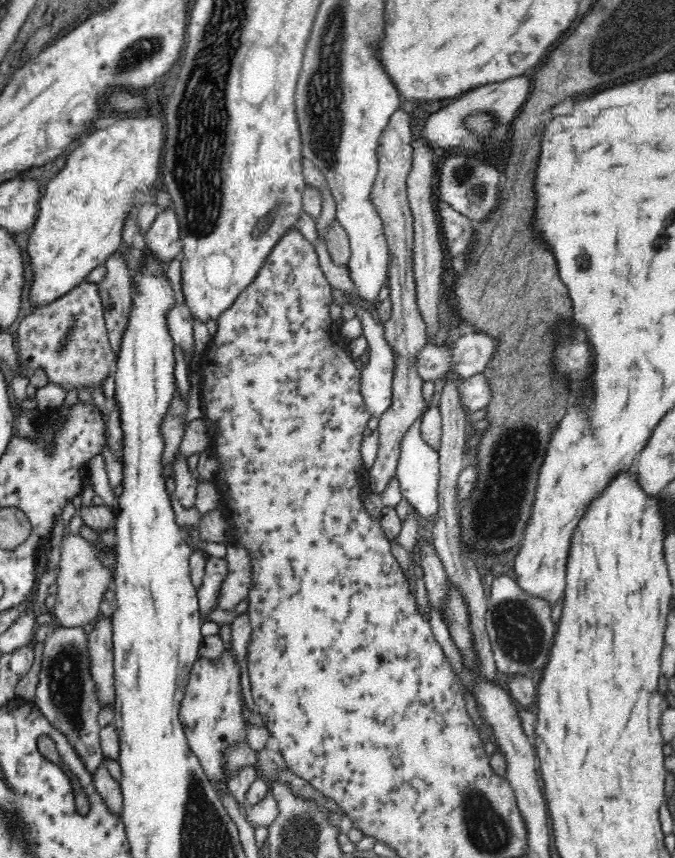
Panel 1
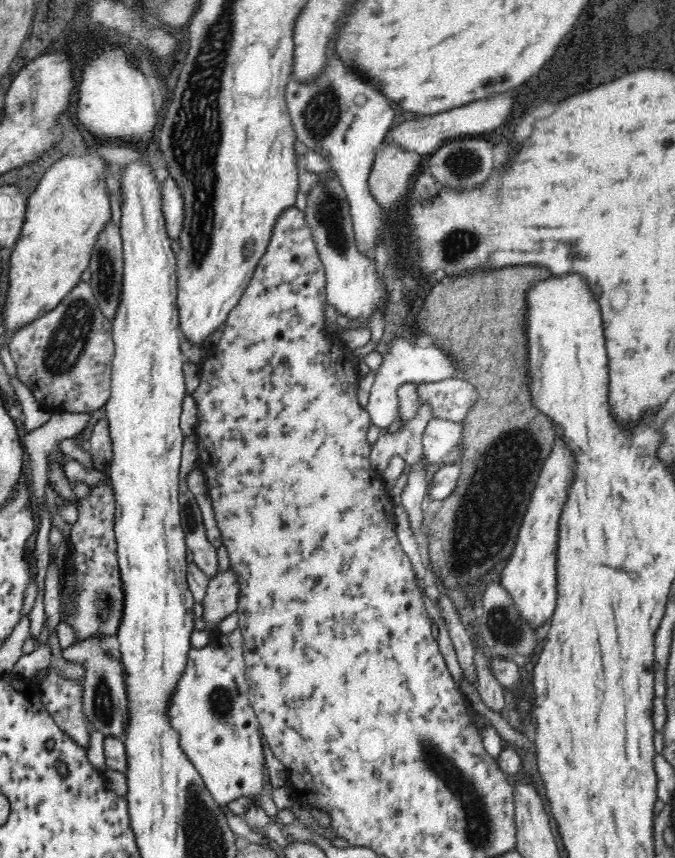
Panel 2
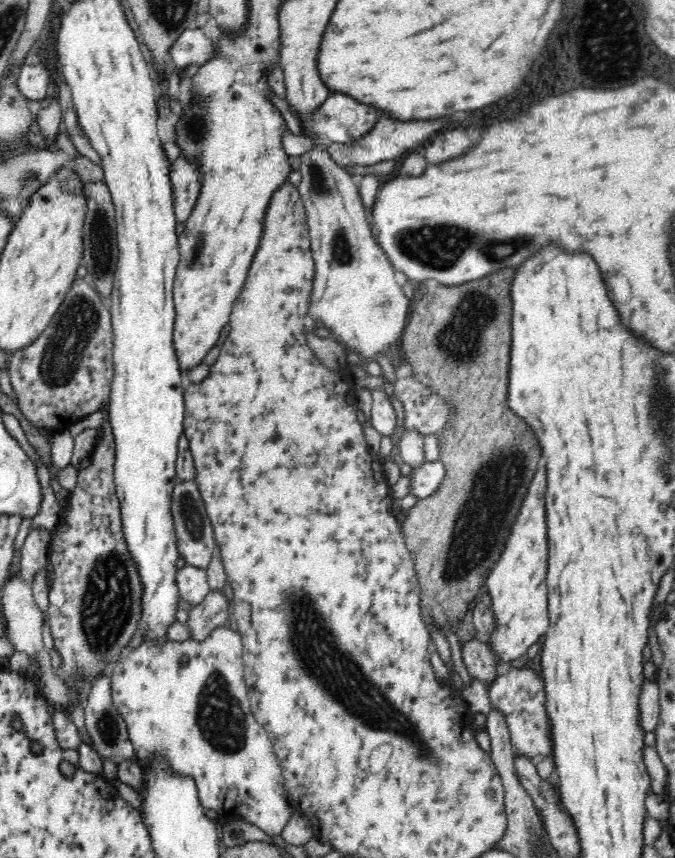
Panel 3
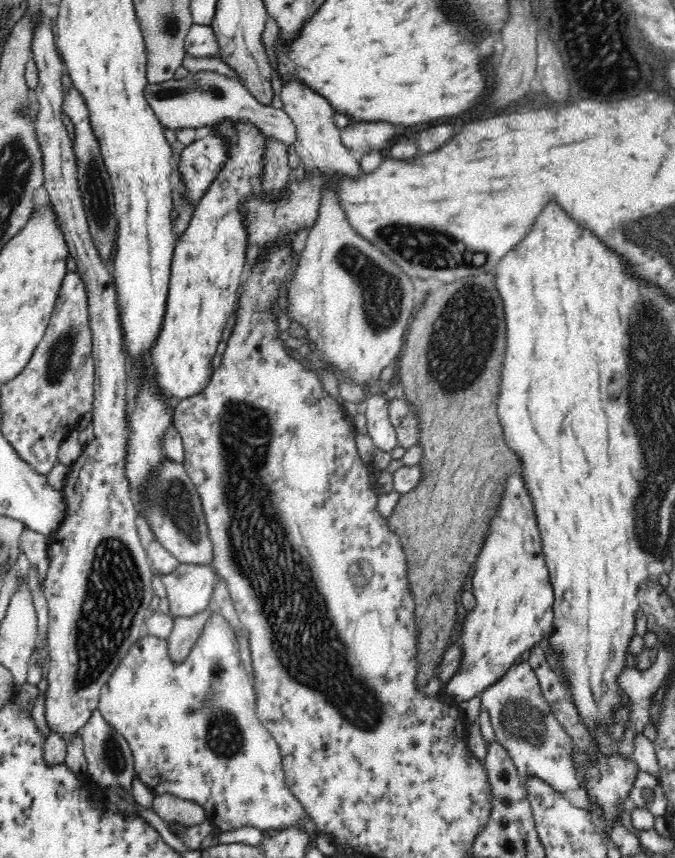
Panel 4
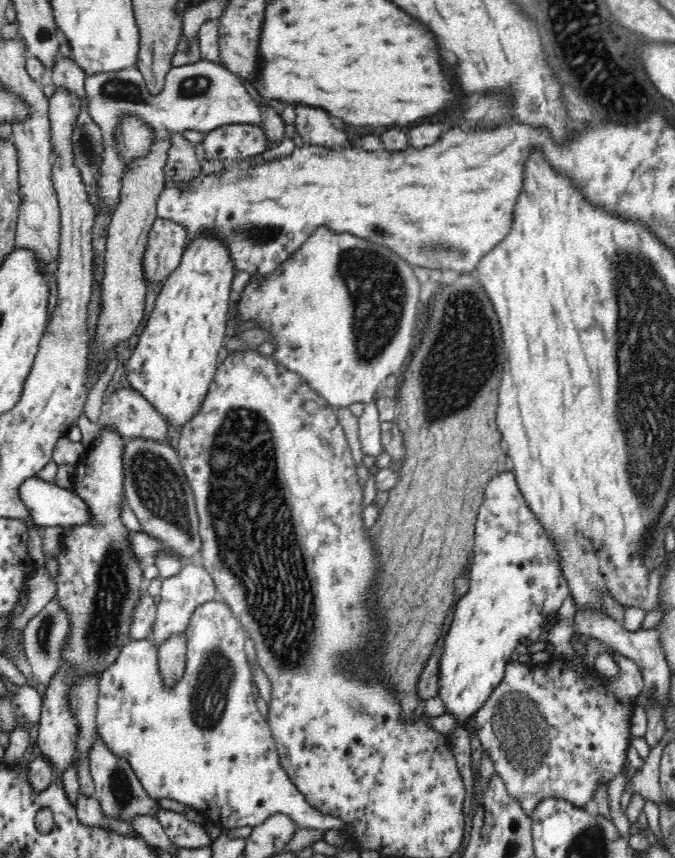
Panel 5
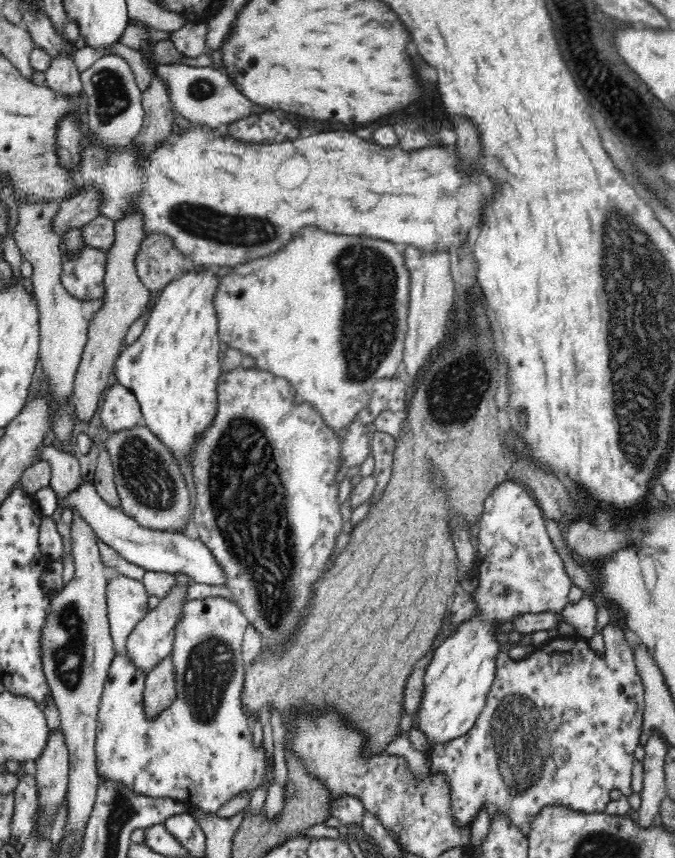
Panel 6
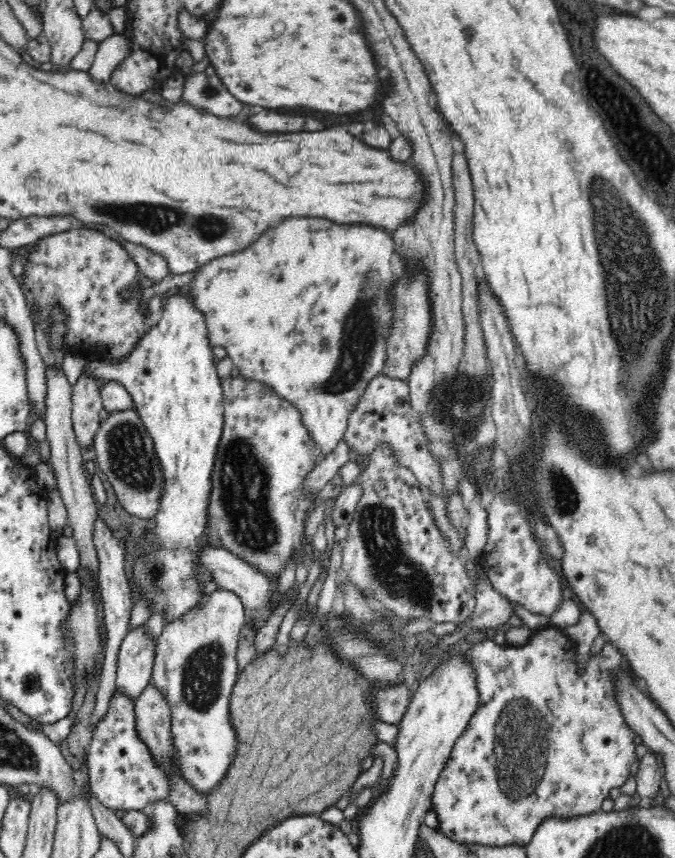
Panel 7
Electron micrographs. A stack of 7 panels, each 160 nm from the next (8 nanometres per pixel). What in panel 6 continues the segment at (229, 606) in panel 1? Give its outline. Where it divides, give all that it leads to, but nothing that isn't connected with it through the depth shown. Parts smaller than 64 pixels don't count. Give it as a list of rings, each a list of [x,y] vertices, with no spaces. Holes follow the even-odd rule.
[[[168,655],[159,662],[146,676],[143,689],[144,713],[148,719],[159,717],[176,698],[174,688],[174,665]]]

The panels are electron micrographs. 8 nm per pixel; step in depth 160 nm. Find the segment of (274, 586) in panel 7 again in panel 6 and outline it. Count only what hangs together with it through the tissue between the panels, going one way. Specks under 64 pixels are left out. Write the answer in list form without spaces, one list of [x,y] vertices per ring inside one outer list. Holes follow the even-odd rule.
[[[82,481],[77,491],[72,491],[63,500],[58,501],[58,495],[48,486],[37,490],[35,502],[42,516],[52,516],[58,506],[65,515],[75,508],[83,519],[94,529],[97,537],[126,558],[128,562],[142,566],[146,571],[170,572],[170,574],[188,574],[194,582],[212,584],[212,586],[226,586],[227,574],[223,566],[218,564],[210,549],[199,538],[192,539],[184,533],[160,531],[144,528],[133,518],[130,518],[120,508],[110,506],[98,493],[95,485],[89,481]]]

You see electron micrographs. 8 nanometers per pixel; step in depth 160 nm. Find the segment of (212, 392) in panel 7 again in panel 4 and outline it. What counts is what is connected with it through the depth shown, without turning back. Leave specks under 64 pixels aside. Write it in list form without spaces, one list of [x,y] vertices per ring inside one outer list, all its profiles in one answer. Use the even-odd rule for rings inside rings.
[[[222,123],[214,131],[229,142],[229,159],[223,164],[218,176],[212,181],[209,189],[195,206],[190,224],[177,240],[171,261],[169,292],[166,297],[166,310],[160,332],[152,342],[146,365],[154,375],[154,383],[169,399],[184,400],[202,394],[207,388],[213,373],[212,358],[216,354],[216,347],[222,338],[222,331],[226,328],[232,312],[236,308],[236,294],[240,288],[240,276],[247,264],[246,255],[246,227],[242,215],[242,202],[252,192],[250,178],[262,173],[262,158],[264,158],[264,144],[266,137],[260,134],[256,127],[248,123]]]

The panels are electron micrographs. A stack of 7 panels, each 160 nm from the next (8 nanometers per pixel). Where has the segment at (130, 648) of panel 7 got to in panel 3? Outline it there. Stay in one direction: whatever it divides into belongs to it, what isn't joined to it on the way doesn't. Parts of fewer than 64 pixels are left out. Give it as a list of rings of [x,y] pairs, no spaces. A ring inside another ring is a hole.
[[[185,564],[182,568],[177,568],[174,580],[180,598],[190,606],[199,605],[210,592],[206,570],[203,568]]]

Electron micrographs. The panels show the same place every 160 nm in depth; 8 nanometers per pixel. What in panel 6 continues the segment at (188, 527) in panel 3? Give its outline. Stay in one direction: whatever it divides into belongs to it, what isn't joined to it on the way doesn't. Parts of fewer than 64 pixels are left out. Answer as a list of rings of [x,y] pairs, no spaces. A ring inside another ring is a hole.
[[[139,423],[132,428],[109,432],[102,445],[112,465],[114,484],[120,499],[119,508],[144,528],[160,531],[183,528],[190,516],[190,492],[180,465],[158,441],[158,437]]]

